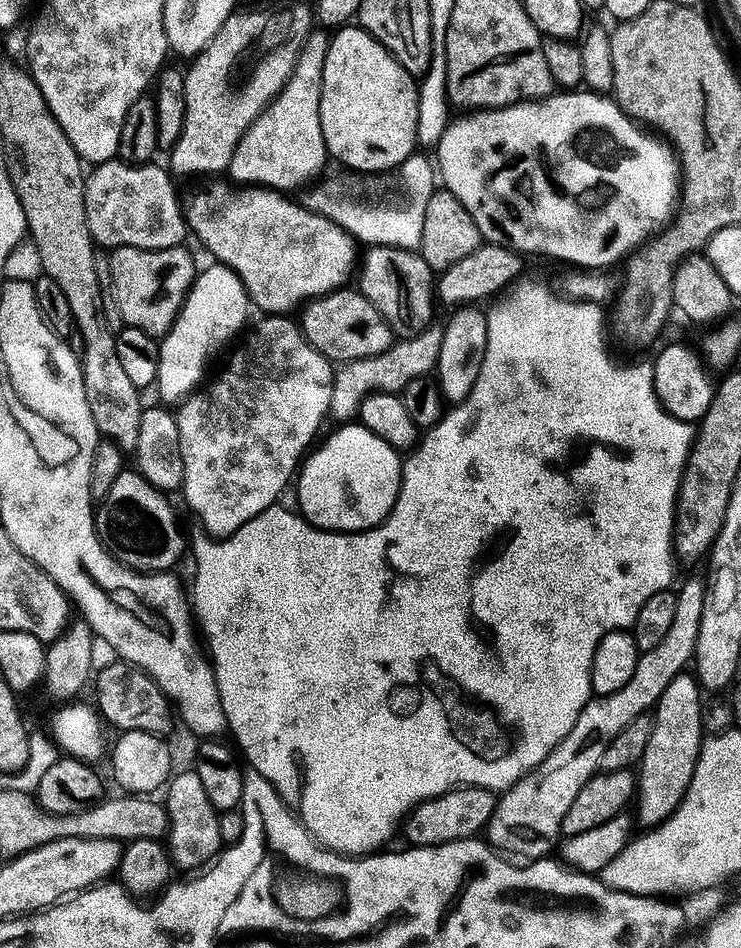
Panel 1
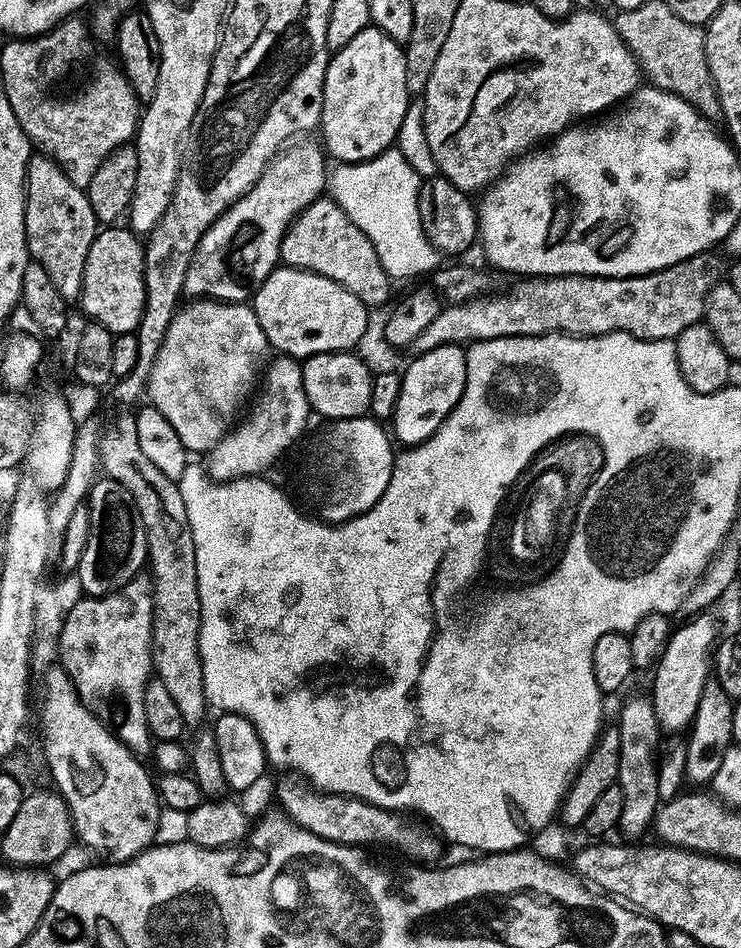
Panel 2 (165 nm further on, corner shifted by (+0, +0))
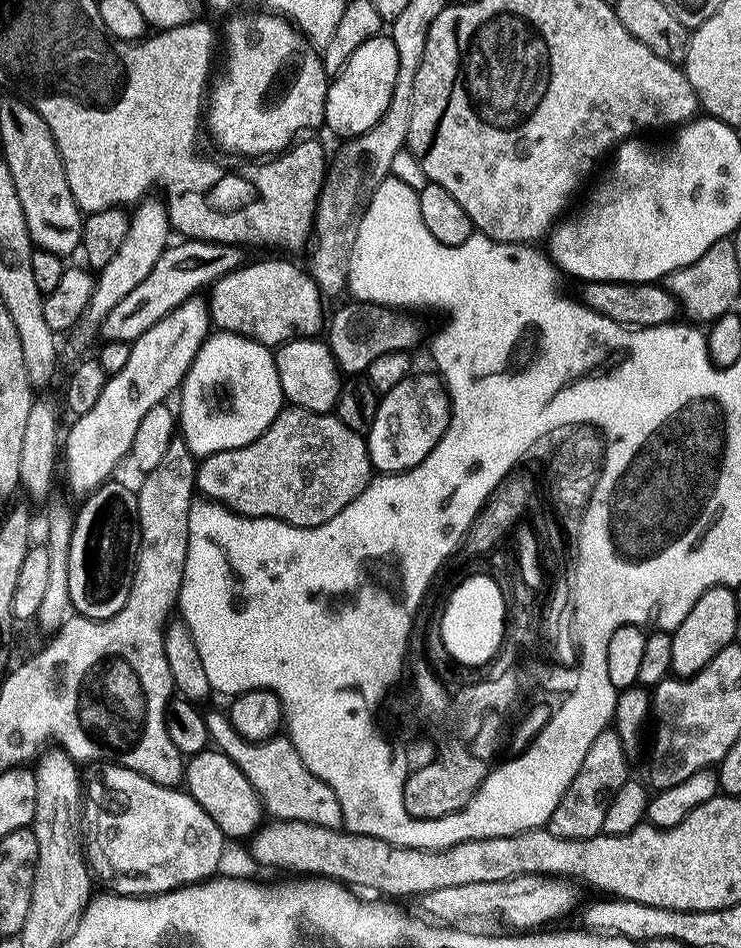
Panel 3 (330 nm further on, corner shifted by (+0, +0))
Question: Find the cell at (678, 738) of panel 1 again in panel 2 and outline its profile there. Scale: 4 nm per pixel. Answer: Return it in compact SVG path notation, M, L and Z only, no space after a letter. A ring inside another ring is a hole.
M697 615L672 641L667 641L660 670L656 674L656 685L650 691L650 699L658 714L661 733L687 733L698 714L702 694L714 676L714 657L718 652L716 624L711 615Z

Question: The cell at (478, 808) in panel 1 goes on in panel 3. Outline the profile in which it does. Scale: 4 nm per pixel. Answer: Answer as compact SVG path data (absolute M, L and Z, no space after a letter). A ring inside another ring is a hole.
M209 711L206 719L215 751L226 754L226 758L233 760L238 770L246 774L250 786L254 786L254 790L260 795L260 803L264 805L265 813L273 821L308 822L337 830L345 827L338 794L334 794L334 790L330 790L330 786L322 782L322 778L318 778L309 770L304 755L298 754L294 742L287 735L281 734L274 740L255 744L242 738L242 734L234 730L227 711Z

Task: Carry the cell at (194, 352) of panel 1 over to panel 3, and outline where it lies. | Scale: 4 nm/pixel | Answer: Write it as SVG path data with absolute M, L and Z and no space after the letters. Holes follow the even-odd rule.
M217 331L208 337L202 346L194 366L188 371L184 386L178 393L178 428L190 450L198 458L213 456L219 452L233 452L250 446L270 430L278 414L286 407L282 382L278 378L276 352L252 340L249 336L239 336L233 332Z

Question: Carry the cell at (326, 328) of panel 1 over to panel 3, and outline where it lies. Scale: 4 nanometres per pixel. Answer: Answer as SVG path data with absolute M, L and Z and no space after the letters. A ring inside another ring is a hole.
M284 260L251 264L223 276L211 289L212 322L219 331L249 336L273 350L297 338L319 337L325 331L325 297L303 267L295 268Z

